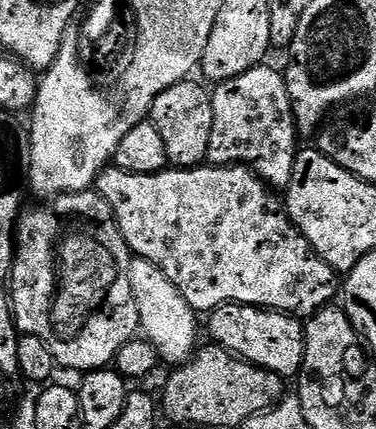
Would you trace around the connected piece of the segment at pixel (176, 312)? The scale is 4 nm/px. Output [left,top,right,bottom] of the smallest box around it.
[130,257,199,364]

